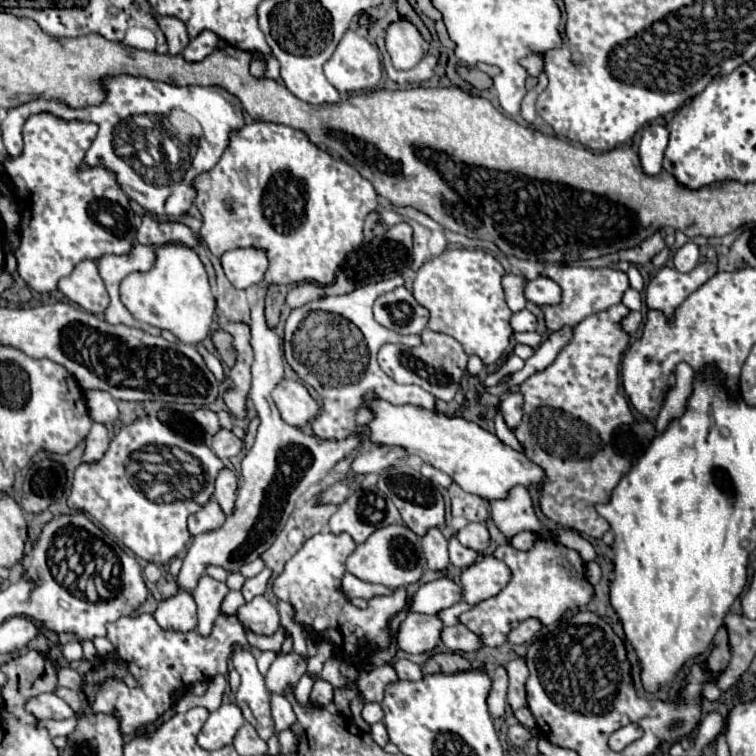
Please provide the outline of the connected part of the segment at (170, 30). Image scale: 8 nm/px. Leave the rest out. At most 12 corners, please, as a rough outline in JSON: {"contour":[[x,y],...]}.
{"contour":[[157,16],[169,54],[181,54],[189,44],[187,28],[177,18]]}

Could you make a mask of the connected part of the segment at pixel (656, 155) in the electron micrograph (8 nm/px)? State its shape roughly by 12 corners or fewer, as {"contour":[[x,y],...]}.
{"contour":[[661,124],[643,130],[639,158],[643,172],[663,170],[669,130]]}

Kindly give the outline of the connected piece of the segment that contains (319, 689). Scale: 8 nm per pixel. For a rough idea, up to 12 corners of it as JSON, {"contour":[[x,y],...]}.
{"contour":[[317,678],[311,702],[327,706],[333,702],[333,684]]}

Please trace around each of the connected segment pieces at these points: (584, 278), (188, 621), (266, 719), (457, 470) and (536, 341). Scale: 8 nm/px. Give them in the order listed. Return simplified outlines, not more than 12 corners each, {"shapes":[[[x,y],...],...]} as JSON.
{"shapes":[[[545,266],[563,292],[541,306],[555,332],[621,302],[619,268]],[[179,590],[155,610],[165,630],[197,628],[195,600]],[[235,648],[235,694],[245,720],[273,734],[269,690],[251,652]],[[373,394],[373,444],[497,500],[545,472],[477,422]],[[537,332],[514,333],[518,343],[537,348],[541,336]]]}

